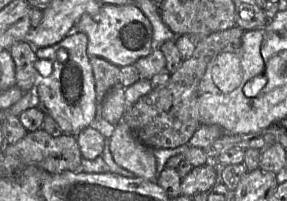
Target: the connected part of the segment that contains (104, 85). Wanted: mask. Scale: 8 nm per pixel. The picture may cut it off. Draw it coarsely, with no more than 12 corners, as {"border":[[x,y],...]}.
{"border":[[89,60],[95,81],[95,122],[108,92],[120,84],[120,67]]}

